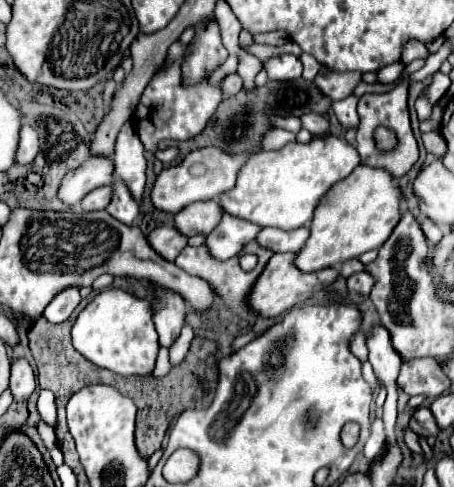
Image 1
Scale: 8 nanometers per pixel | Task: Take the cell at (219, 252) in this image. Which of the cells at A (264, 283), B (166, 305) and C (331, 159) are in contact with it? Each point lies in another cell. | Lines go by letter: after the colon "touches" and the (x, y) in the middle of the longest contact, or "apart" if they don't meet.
A: apart
B: apart
C: touches (242, 219)

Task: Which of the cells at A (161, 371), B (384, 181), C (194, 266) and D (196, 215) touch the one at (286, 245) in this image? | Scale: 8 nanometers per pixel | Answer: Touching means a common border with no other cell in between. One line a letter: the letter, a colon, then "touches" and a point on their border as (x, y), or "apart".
A: apart
B: touches (306, 239)
C: touches (264, 247)
D: apart

